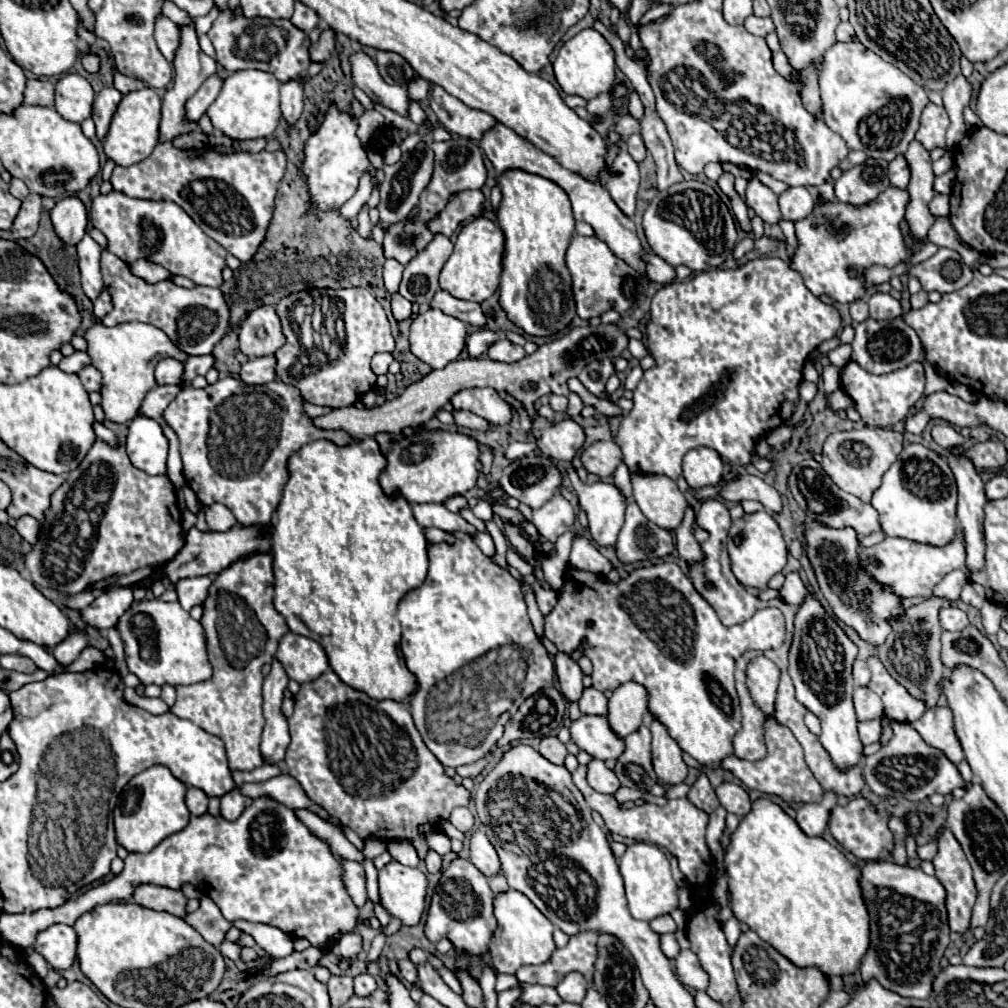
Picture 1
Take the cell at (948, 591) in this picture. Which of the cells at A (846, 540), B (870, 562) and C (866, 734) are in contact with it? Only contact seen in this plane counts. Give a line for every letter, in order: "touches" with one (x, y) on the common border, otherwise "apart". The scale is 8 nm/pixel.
A: apart
B: touches (944, 576)
C: apart

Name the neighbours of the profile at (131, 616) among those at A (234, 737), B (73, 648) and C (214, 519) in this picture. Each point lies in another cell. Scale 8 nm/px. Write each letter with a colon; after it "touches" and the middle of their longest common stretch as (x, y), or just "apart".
A: touches (207, 658)
B: apart
C: apart

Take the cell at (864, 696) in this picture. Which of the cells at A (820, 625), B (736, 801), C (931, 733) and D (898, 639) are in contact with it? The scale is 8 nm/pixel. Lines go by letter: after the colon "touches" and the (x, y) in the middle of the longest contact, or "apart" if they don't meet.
A: touches (853, 704)
B: apart
C: apart
D: apart

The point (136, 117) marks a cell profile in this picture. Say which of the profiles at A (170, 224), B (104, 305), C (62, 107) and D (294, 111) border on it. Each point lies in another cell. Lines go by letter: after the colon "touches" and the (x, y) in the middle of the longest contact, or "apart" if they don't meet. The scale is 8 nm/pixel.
A: apart
B: apart
C: apart
D: apart

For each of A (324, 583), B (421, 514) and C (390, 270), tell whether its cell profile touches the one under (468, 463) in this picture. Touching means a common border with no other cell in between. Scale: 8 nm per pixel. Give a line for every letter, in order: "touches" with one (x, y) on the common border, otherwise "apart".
A: touches (383, 488)
B: touches (428, 502)
C: apart

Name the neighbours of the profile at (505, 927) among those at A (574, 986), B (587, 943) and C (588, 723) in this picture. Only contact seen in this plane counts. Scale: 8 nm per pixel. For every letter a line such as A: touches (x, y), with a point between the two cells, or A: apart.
A: apart
B: touches (535, 964)
C: apart

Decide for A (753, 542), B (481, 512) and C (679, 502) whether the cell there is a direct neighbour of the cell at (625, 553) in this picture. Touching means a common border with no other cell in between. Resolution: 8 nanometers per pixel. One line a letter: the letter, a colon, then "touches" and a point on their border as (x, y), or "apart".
A: apart
B: apart
C: touches (649, 519)

